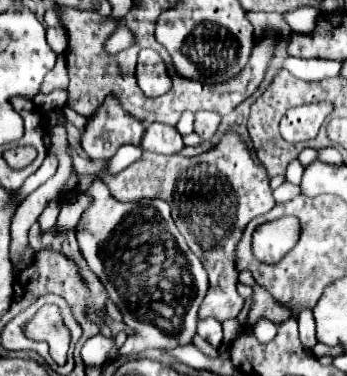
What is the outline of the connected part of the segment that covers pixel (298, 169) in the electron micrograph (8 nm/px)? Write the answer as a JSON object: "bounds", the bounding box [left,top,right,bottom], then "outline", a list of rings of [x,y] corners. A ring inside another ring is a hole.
{"bounds":[285,159,304,185],"outline":[[[295,159],[287,167],[285,175],[286,180],[292,184],[300,185],[303,172],[304,168],[302,167],[301,163],[298,161],[298,159]]]}

